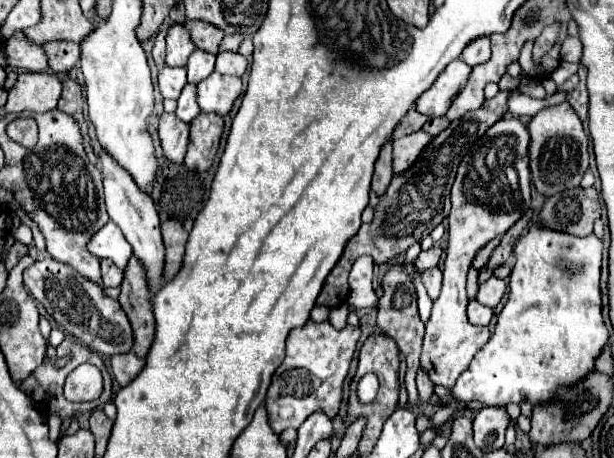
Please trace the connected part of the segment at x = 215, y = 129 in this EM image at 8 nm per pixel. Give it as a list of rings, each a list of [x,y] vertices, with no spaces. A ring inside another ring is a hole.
[[[200,112],[190,122],[190,146],[184,158],[184,164],[192,172],[206,172],[220,146],[224,130],[224,116],[214,112]]]

